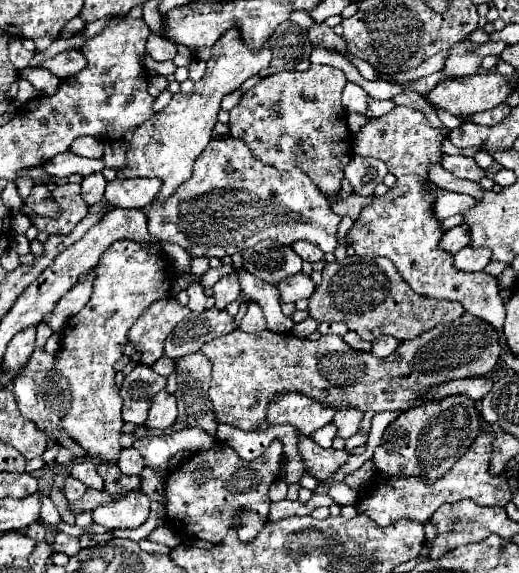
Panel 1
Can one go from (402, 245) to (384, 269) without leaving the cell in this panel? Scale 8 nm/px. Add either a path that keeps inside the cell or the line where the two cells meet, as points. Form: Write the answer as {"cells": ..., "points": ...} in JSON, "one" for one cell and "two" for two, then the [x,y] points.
{"cells":"two","points":[[356,255],[389,258],[396,265],[404,282],[407,282],[408,286],[418,294],[440,300],[460,302]]}

